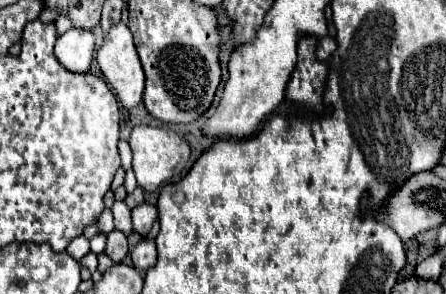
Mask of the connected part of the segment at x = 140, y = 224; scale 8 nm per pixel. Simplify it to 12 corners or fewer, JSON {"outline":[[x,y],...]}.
{"outline":[[141,204],[133,210],[133,232],[145,236],[157,208]]}

